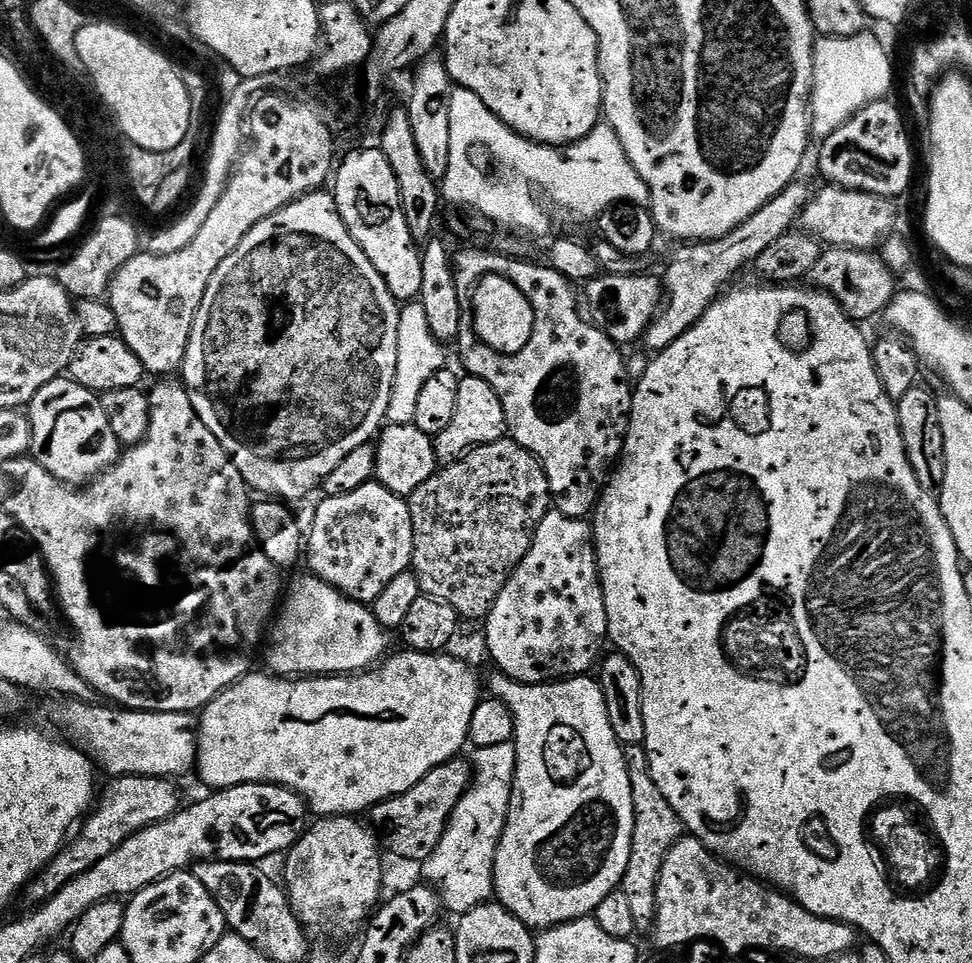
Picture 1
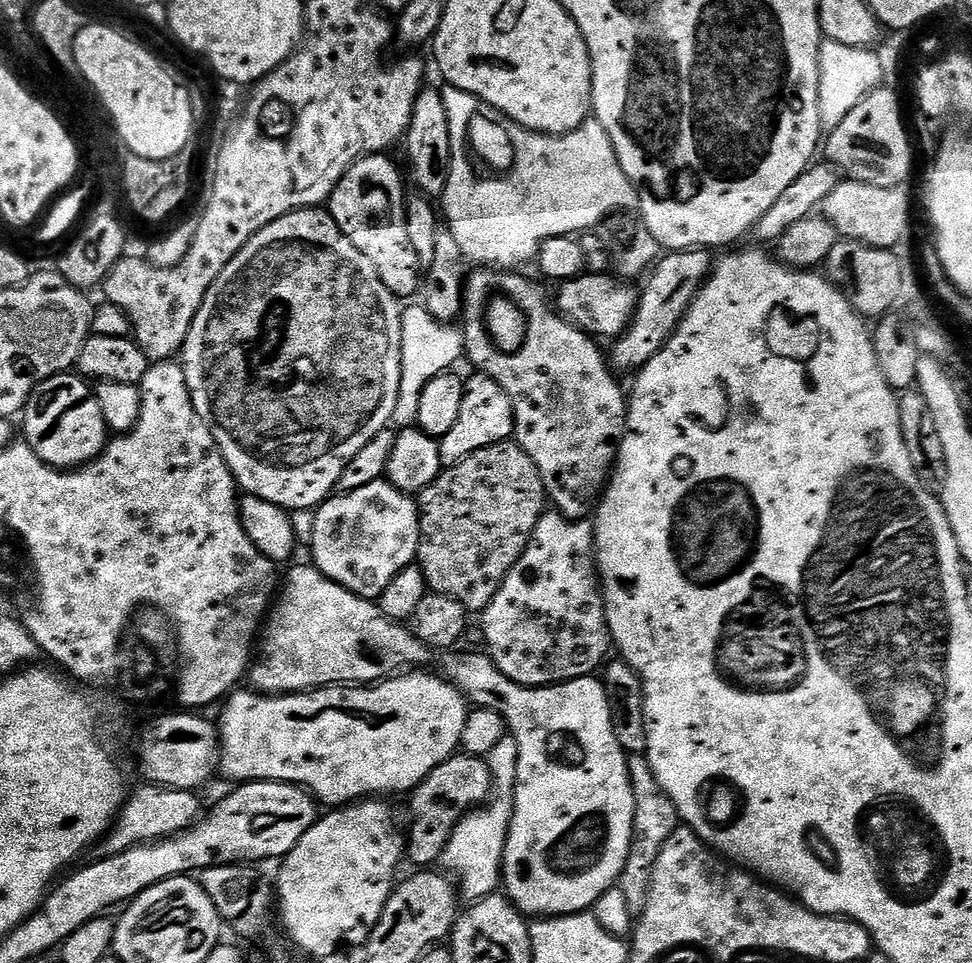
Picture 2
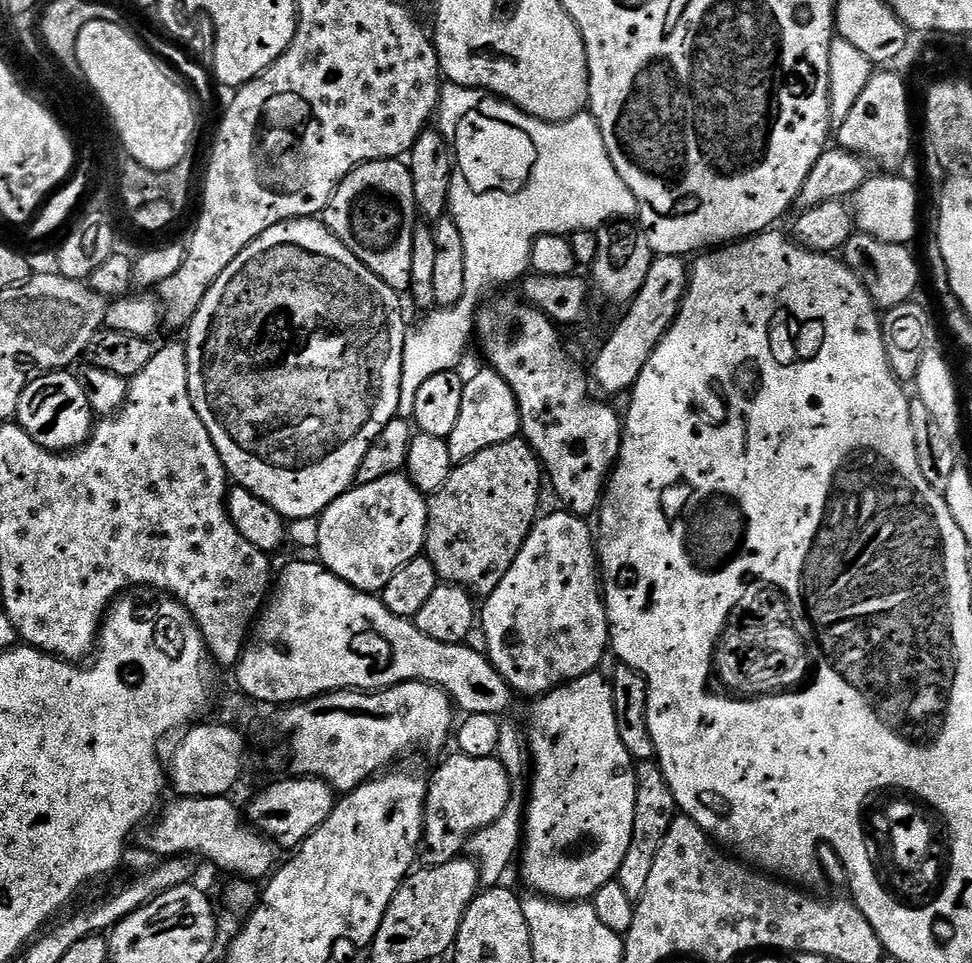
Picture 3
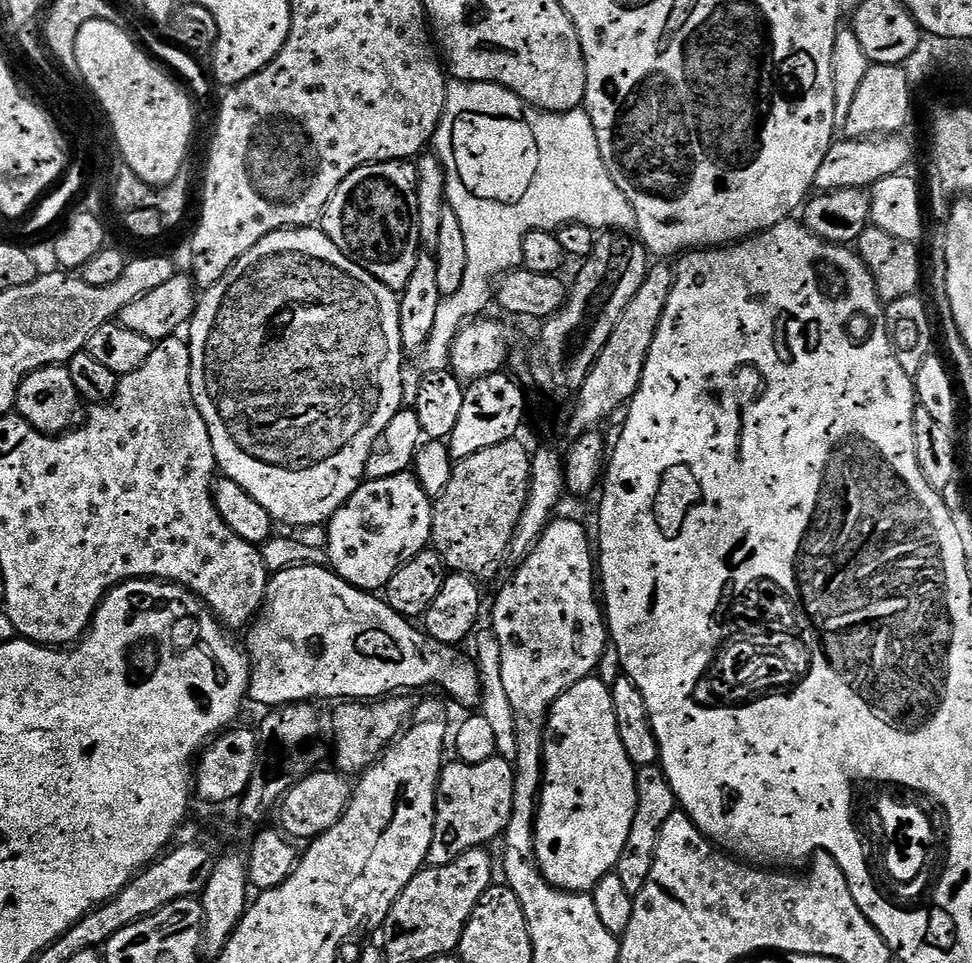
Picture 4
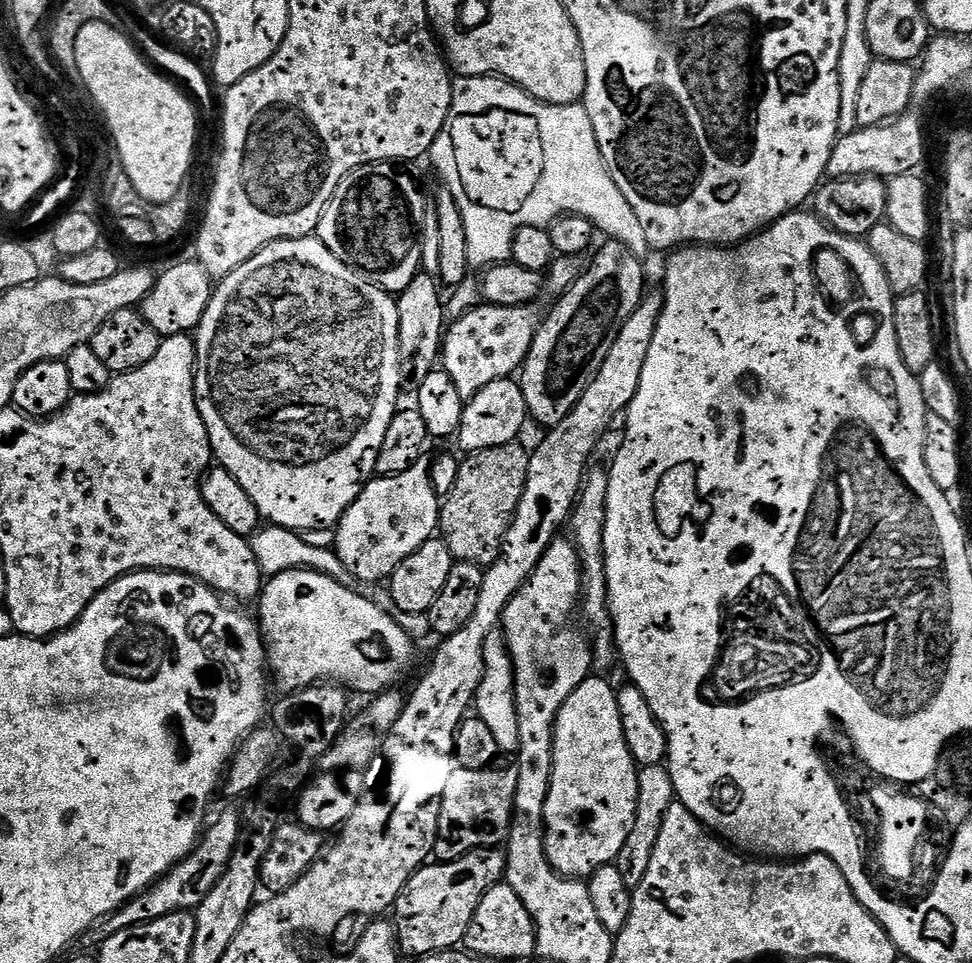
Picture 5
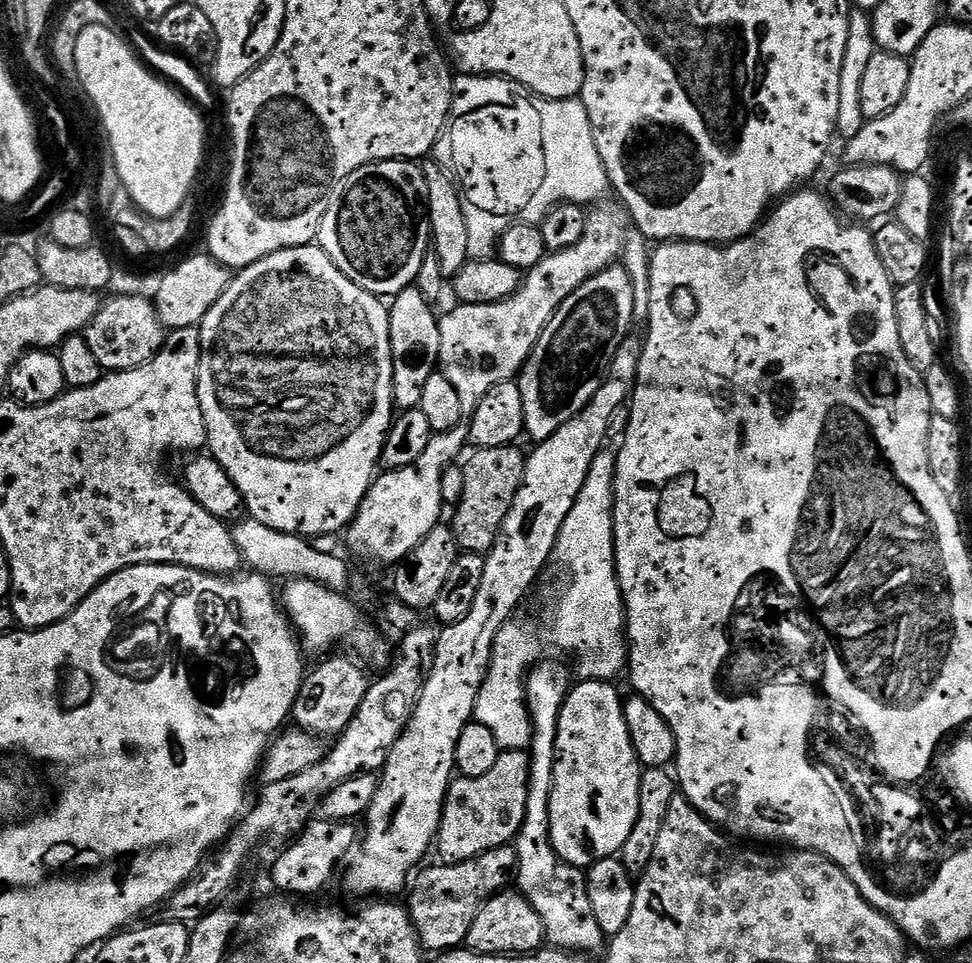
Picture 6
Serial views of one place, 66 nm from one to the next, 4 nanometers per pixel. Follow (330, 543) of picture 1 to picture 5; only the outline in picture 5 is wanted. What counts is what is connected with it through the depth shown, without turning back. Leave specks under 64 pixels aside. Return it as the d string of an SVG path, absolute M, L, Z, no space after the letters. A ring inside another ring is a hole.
M421 458L414 466L410 466L410 470L402 470L402 474L397 476L377 475L360 489L356 501L342 514L340 523L334 529L334 551L338 554L342 566L346 566L346 570L364 584L387 581L388 577L394 574L394 570L398 570L400 563L410 558L410 554L414 554L418 546L422 546L422 542L437 535L441 507L442 500L432 485L432 474L427 459Z

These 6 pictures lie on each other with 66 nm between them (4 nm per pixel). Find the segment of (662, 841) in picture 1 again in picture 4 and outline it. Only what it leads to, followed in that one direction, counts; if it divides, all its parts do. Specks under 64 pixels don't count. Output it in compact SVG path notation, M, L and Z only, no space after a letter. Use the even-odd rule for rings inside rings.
M659 763L645 764L636 768L636 813L630 826L630 838L622 846L622 858L618 858L614 875L622 882L626 894L638 895L646 878L650 878L650 869L654 866L654 854L658 850L658 837L662 835L662 825L666 818L678 810L676 795Z

